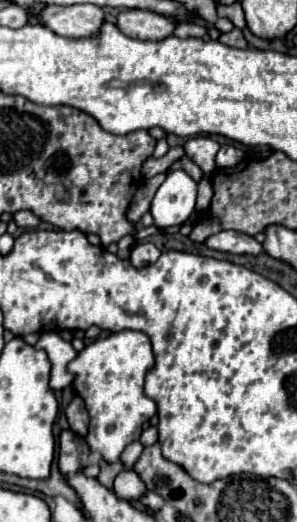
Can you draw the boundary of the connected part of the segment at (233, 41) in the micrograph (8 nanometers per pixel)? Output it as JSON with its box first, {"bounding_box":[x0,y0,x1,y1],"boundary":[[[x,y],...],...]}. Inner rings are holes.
{"bounding_box":[220,29,248,49],"boundary":[[[232,29],[230,33],[222,33],[220,41],[226,43],[226,45],[230,45],[230,47],[238,47],[238,49],[246,49],[246,47],[248,47],[248,41],[246,41],[246,37],[242,35],[240,29]]]}

